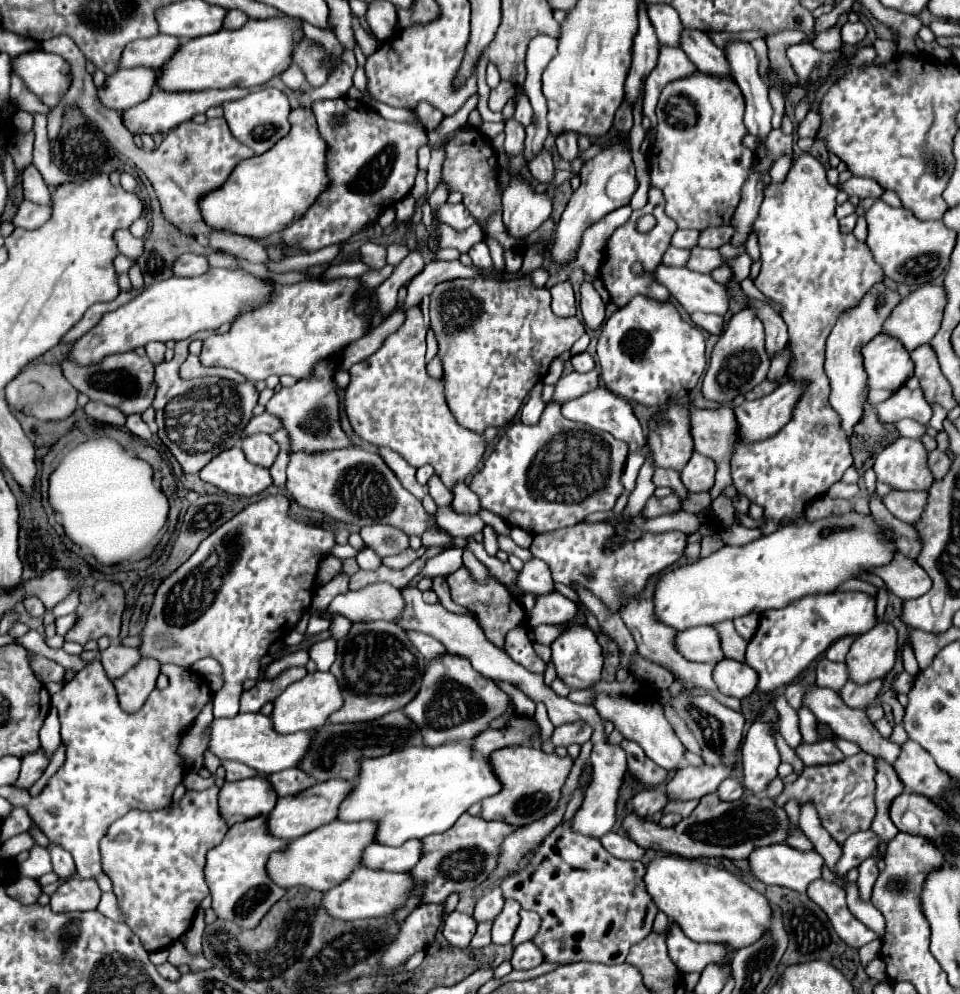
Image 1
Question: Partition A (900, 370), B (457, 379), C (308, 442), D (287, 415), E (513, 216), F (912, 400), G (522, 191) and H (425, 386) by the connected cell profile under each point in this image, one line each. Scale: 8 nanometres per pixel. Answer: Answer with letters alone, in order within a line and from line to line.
A
B
C D
E G
F
H

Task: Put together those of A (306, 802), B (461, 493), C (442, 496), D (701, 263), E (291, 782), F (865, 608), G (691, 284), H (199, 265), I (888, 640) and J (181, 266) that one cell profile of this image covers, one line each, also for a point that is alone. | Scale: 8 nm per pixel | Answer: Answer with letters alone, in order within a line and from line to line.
A
B
C
D
E
F
G
H J
I

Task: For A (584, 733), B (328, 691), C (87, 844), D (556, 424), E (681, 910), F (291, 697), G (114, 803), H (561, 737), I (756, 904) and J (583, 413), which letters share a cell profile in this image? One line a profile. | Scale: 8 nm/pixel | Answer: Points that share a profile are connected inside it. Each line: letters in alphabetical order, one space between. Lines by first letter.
A H
B F
C G
D
E I
J

